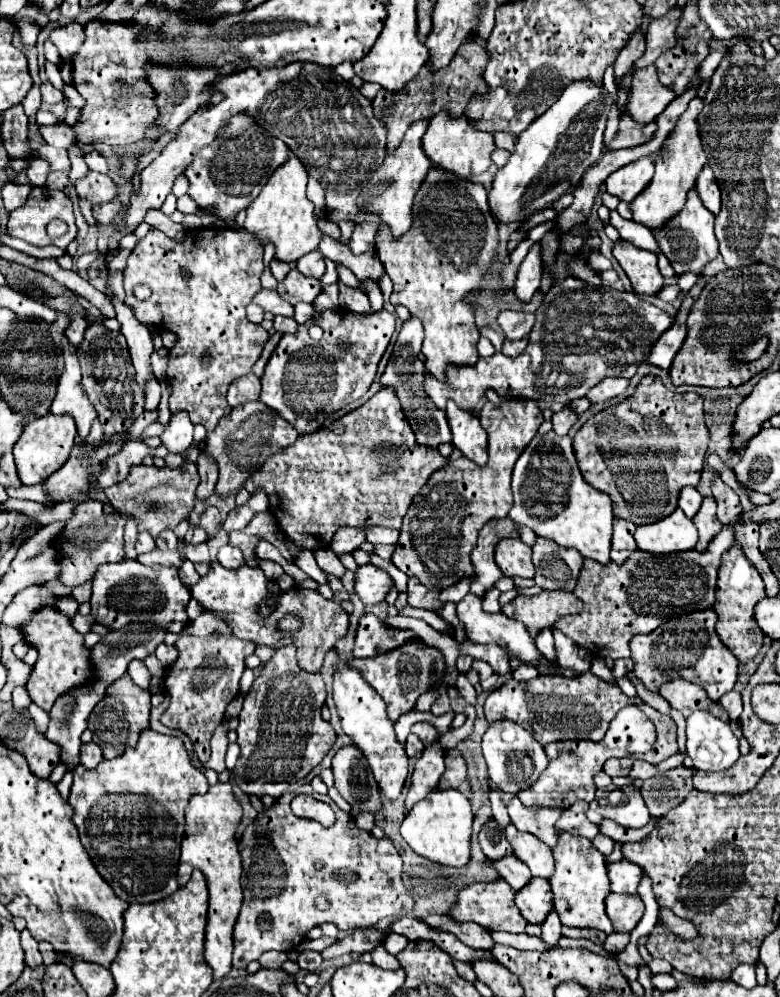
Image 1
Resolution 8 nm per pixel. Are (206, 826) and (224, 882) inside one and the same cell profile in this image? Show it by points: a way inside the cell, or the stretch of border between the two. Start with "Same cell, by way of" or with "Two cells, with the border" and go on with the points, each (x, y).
Same cell, by way of (215, 855)

